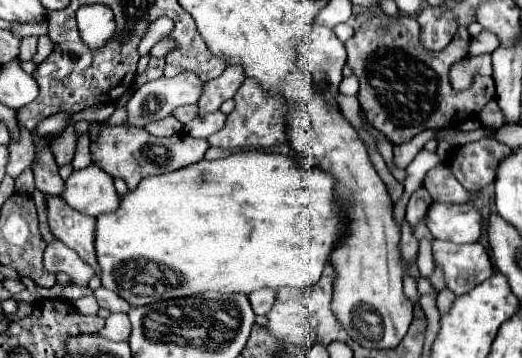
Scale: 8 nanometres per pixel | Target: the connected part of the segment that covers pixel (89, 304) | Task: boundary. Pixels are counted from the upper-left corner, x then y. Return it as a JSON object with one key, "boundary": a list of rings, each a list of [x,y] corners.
{"boundary":[[[93,292],[85,294],[83,298],[79,298],[79,300],[75,302],[75,306],[77,306],[77,310],[79,310],[81,314],[97,314],[97,310],[99,310],[99,304],[97,304]]]}

